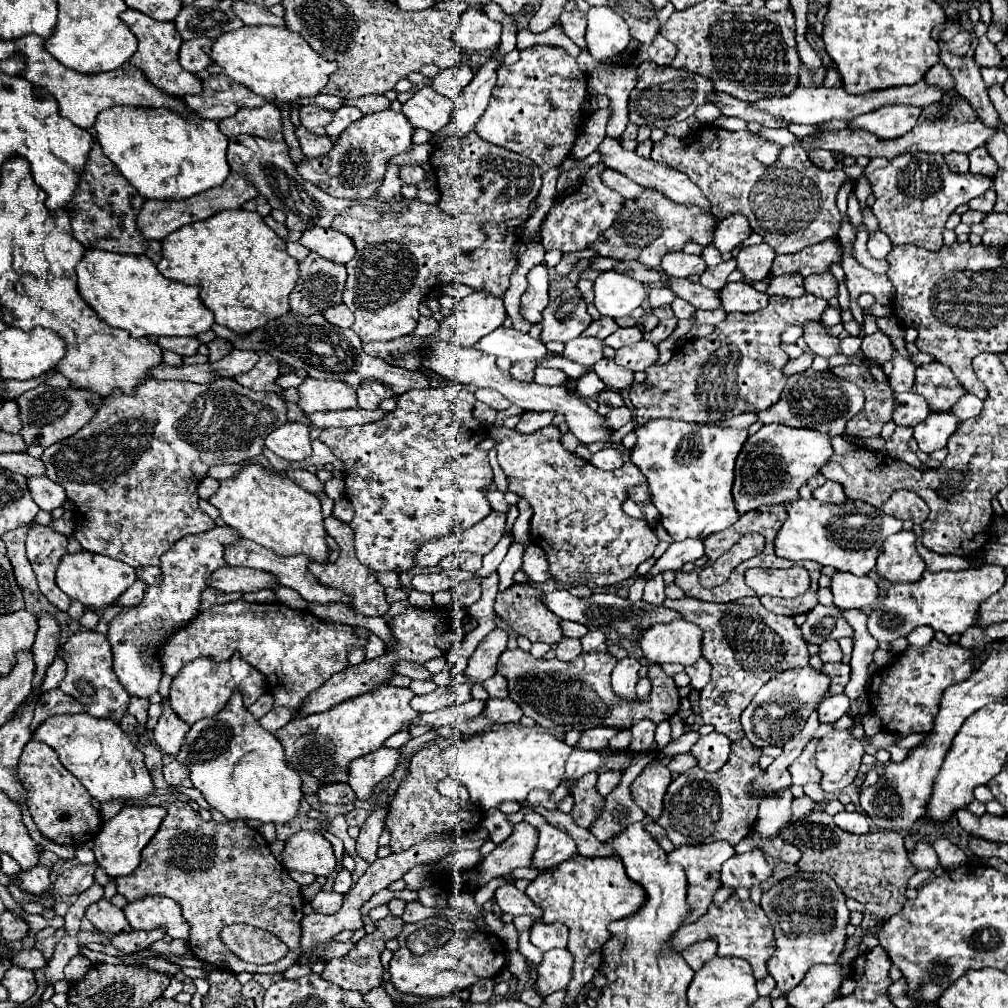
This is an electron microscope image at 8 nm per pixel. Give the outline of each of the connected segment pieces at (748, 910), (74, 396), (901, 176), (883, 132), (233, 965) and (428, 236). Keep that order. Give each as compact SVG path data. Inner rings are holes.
M730 896L722 906L710 904L708 912L700 916L696 922L680 928L676 934L670 938L670 946L676 952L682 952L684 948L700 942L700 940L716 940L718 942L718 956L738 956L750 962L754 970L754 978L760 980L768 974L766 962L774 954L774 930L770 926L768 916L760 906L756 906L752 900L738 900L738 896Z
M38 386L28 392L24 392L20 398L16 398L16 404L20 408L20 420L22 420L22 430L20 436L24 438L26 446L42 446L48 448L72 434L76 434L84 424L90 422L94 416L94 408L86 404L86 400L98 400L92 392L88 390L76 390L76 388L52 388L52 386Z
M928 152L902 154L894 160L872 158L864 174L876 196L872 212L880 224L880 230L890 236L892 244L914 244L932 252L942 248L942 232L948 216L960 204L966 204L992 188L992 178L970 172L950 172L942 154Z
M886 106L850 120L848 128L866 130L878 136L880 140L894 140L910 132L918 116L920 116L920 108L916 106Z
M174 800L168 808L166 818L162 820L158 832L154 838L148 842L148 846L142 850L142 862L140 866L128 876L128 878L118 878L116 888L118 894L122 894L128 902L142 900L146 896L166 896L172 898L174 902L180 904L184 918L192 926L192 938L188 938L188 944L196 958L228 972L258 972L258 974L282 974L286 968L298 962L300 954L300 920L304 918L302 906L302 894L300 886L288 876L284 866L272 856L268 842L264 836L250 828L246 822L216 822L216 820L202 820L196 810L190 808L188 802L184 800ZM234 922L246 922L256 928L268 930L274 936L278 936L286 946L288 954L280 958L274 964L258 966L258 964L248 964L242 958L238 958L220 938L220 932L224 926L230 926Z
M408 200L410 206L406 212L398 216L386 216L370 206L352 206L344 210L344 214L338 214L332 220L332 228L338 232L344 232L352 238L356 246L356 256L346 264L348 268L348 280L344 290L344 304L354 314L352 330L360 336L362 342L376 342L376 340L394 340L404 334L412 334L418 320L418 304L428 294L428 290L436 286L446 286L452 282L462 282L472 286L474 290L486 292L490 296L502 298L504 292L510 286L510 276L518 266L518 260L510 254L512 244L518 242L516 228L534 212L536 204L532 202L530 210L524 212L516 222L508 222L504 226L484 226L486 242L476 248L474 252L460 252L456 246L456 220L448 214L444 214L436 204L422 204L418 200Z

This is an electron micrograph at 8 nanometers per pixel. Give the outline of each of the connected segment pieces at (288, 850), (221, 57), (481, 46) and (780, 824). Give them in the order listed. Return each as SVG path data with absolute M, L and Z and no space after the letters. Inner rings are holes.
M296 832L286 840L282 856L288 870L310 872L314 876L330 876L336 868L332 844L318 832Z
M242 26L240 30L222 34L212 46L208 46L208 56L226 76L262 96L266 102L280 100L292 104L298 98L318 96L328 84L328 76L336 70L336 62L314 52L302 36L276 26Z
M468 8L462 14L462 22L458 32L454 34L454 42L472 52L482 52L500 44L502 24L490 20L482 10Z
M790 786L776 792L774 796L766 796L764 800L760 800L760 814L754 830L760 834L762 842L774 842L778 838L780 828L784 828L792 820L790 804L792 804Z

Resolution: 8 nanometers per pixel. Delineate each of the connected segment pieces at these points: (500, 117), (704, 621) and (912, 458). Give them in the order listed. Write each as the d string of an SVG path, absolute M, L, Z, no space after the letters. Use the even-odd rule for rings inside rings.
M532 46L520 52L516 64L502 64L490 104L476 124L480 138L530 158L542 172L570 158L588 112L582 108L588 96L588 78L576 60L558 46Z
M684 596L680 600L664 600L664 606L670 606L674 610L680 610L688 622L696 622L696 626L702 628L704 640L702 640L702 656L712 664L712 680L702 688L700 692L700 714L706 724L712 724L716 732L726 734L728 738L742 738L744 730L740 726L740 714L750 704L754 694L760 690L762 684L766 684L776 674L788 670L788 668L804 668L808 666L810 654L808 646L802 638L800 628L794 624L792 616L776 616L770 610L766 610L758 596L742 598L728 604L710 604L704 600L696 600L690 596Z
M896 426L896 432L888 442L884 442L882 438L870 438L870 440L860 440L860 444L876 452L888 452L892 458L900 458L918 470L930 470L916 458L916 454L910 452L908 438L912 438L912 426Z

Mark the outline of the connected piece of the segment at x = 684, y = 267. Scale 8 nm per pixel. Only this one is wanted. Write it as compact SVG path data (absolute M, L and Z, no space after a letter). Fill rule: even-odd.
M670 252L662 258L660 270L668 276L674 278L688 278L692 274L700 274L706 270L706 260L702 256L692 256L692 254L684 254L684 252Z

